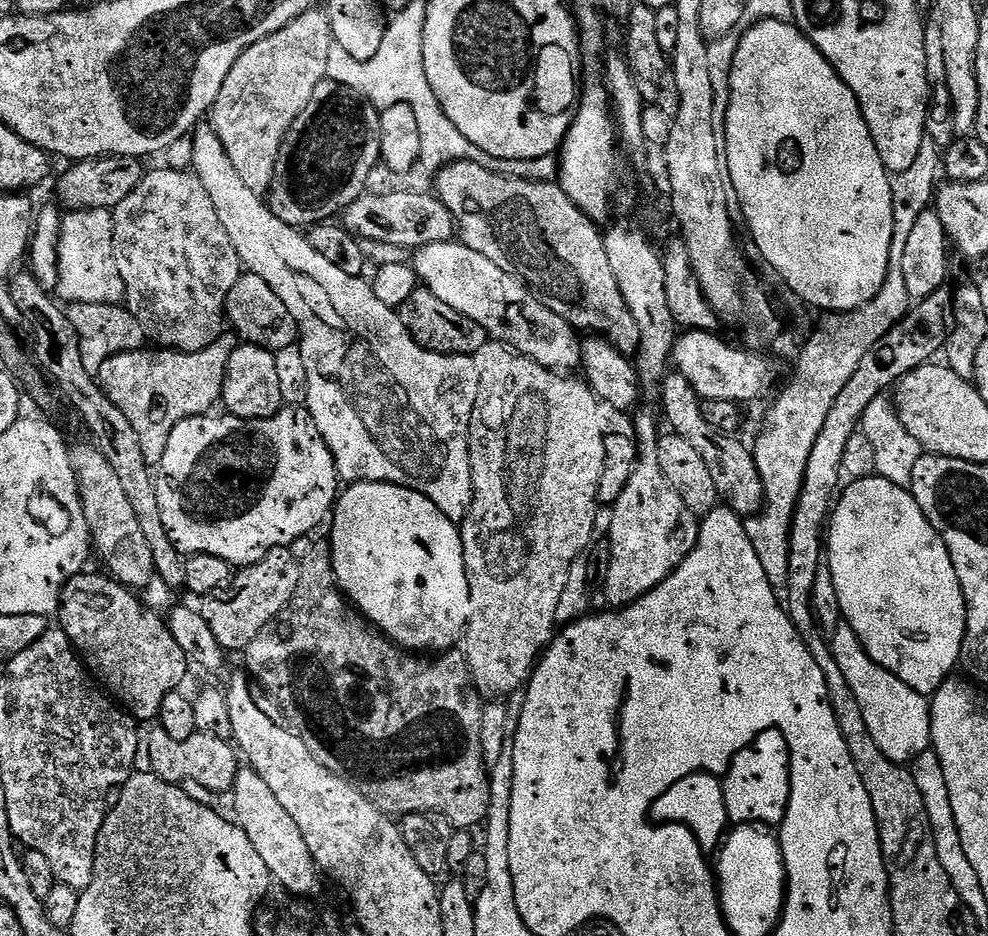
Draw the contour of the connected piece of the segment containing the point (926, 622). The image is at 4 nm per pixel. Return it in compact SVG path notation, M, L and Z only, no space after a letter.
M877 475L851 481L839 493L830 513L830 523L826 528L826 563L830 566L830 574L834 578L834 590L838 590L838 606L843 623L848 624L854 630L854 634L862 642L866 654L870 654L870 658L874 658L874 662L878 662L878 666L882 666L886 670L890 670L890 674L902 678L902 682L906 682L906 686L918 690L918 694L931 697L932 693L942 686L942 682L955 673L952 671L960 664L960 651L968 621L968 603L964 601L962 586L958 582L954 562L950 562L946 542L942 542L942 538L936 533L934 526L918 506L911 491L908 488L899 488L894 482Z

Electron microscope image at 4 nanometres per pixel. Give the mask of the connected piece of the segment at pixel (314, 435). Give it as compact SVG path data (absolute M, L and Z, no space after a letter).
M285 406L278 414L265 420L240 420L227 414L205 414L186 418L174 426L170 434L170 442L166 442L166 454L162 454L160 467L155 469L154 479L158 494L158 510L162 510L162 526L166 526L166 534L170 534L170 542L180 551L180 555L189 558L198 555L212 555L224 559L231 566L247 566L257 564L276 548L288 548L295 540L303 536L311 536L320 523L329 519L338 499L338 477L334 454L330 454L330 446L318 434L318 426L314 426L312 415L304 406Z

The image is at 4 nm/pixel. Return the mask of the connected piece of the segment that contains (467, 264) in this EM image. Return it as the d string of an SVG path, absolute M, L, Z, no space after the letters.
M462 242L426 246L419 249L415 256L414 267L417 281L427 288L430 294L434 294L434 298L442 298L442 302L446 302L446 306L450 306L453 310L458 310L458 314L478 322L478 326L482 326L482 330L486 330L493 341L507 344L512 351L538 362L538 366L549 368L551 372L557 374L572 374L575 373L572 371L580 368L582 340L577 329L571 328L563 318L554 314L554 310L547 308L515 276L506 274L506 270L494 266L494 262L490 262L490 258L478 254L478 250L470 250L470 246L466 246Z

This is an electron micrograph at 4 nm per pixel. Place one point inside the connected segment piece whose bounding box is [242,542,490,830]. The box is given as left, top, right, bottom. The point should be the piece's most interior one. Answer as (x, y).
(405, 730)

